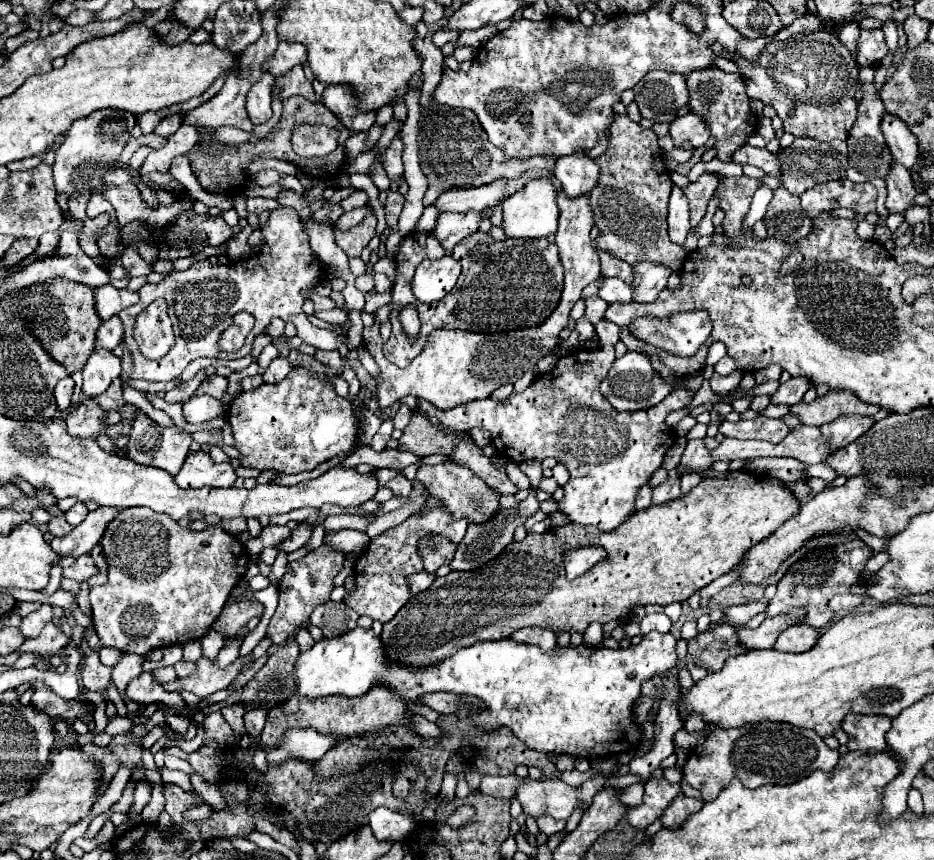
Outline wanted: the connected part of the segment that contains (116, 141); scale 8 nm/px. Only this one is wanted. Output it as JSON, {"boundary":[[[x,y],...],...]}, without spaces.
{"boundary":[[[104,108],[100,112],[92,112],[84,120],[76,120],[66,132],[66,140],[56,148],[54,170],[54,186],[58,192],[66,196],[90,196],[90,188],[104,182],[104,174],[110,168],[120,166],[120,152],[130,140],[130,130],[136,124],[136,116],[132,112]]]}

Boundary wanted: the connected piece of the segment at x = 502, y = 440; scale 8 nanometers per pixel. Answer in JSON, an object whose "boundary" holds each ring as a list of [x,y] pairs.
{"boundary":[[[600,320],[596,324],[596,336],[600,342],[598,348],[576,350],[562,356],[552,372],[534,378],[524,392],[512,392],[504,400],[492,396],[474,400],[446,412],[420,400],[418,410],[438,428],[468,432],[478,426],[490,430],[498,456],[506,460],[520,464],[524,460],[556,458],[570,472],[558,510],[572,522],[610,532],[634,512],[638,488],[660,468],[666,450],[676,440],[674,430],[664,422],[666,414],[688,406],[694,392],[686,388],[672,390],[660,404],[638,412],[620,412],[612,408],[600,392],[600,382],[616,360],[614,344],[620,340],[620,328],[608,320]]]}

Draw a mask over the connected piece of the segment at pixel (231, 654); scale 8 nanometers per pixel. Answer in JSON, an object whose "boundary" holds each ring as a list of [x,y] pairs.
{"boundary":[[[244,626],[242,628],[242,632],[238,632],[234,638],[230,638],[230,640],[226,640],[226,644],[224,644],[224,648],[220,650],[220,654],[218,654],[218,658],[216,658],[216,664],[220,666],[220,668],[226,668],[230,662],[234,662],[236,658],[238,658],[238,650],[240,650],[240,644],[242,644],[242,638],[248,634],[248,628]]]}

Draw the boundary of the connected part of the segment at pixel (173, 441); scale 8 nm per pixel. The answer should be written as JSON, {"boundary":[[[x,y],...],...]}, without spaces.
{"boundary":[[[138,412],[132,424],[126,456],[136,464],[156,466],[176,476],[188,456],[190,444],[192,436],[182,428],[158,426],[144,412]]]}

